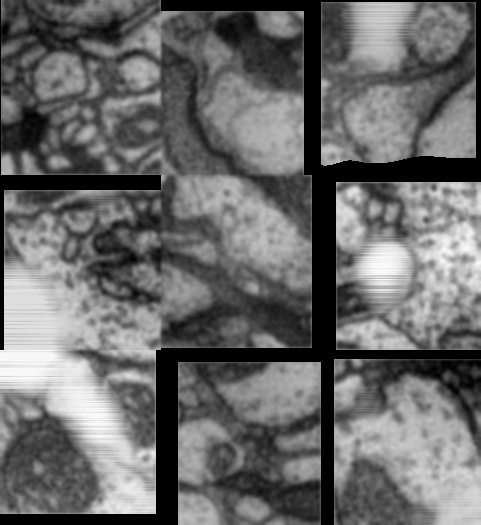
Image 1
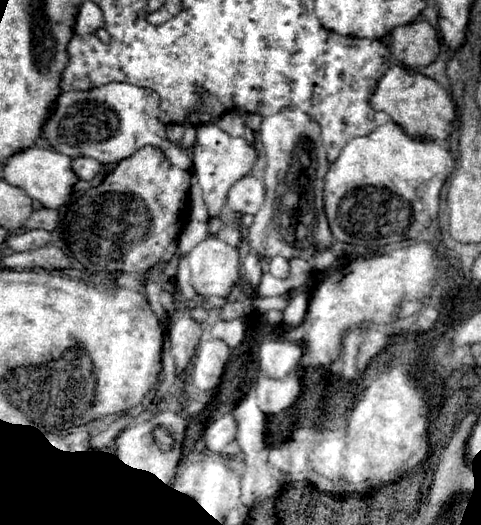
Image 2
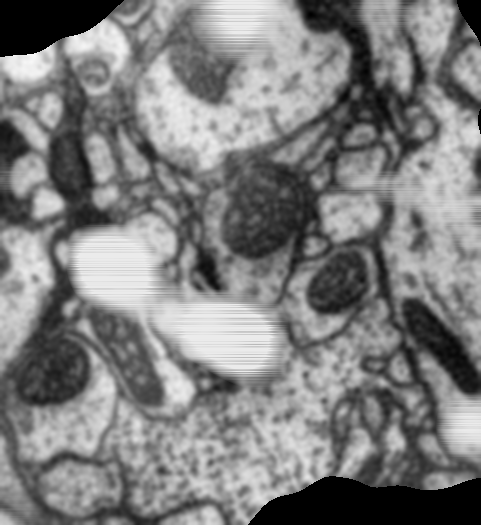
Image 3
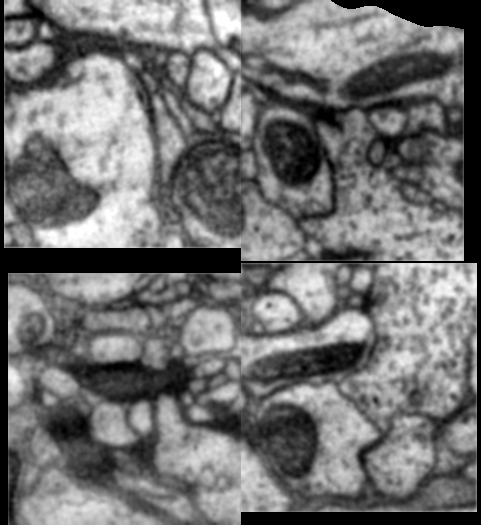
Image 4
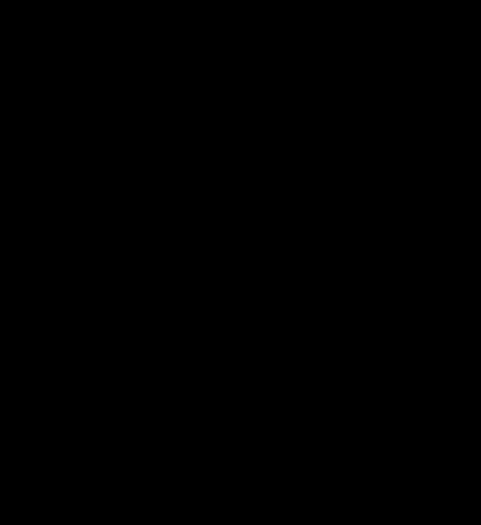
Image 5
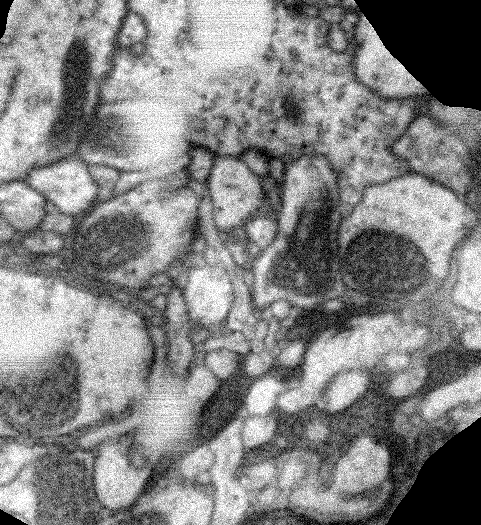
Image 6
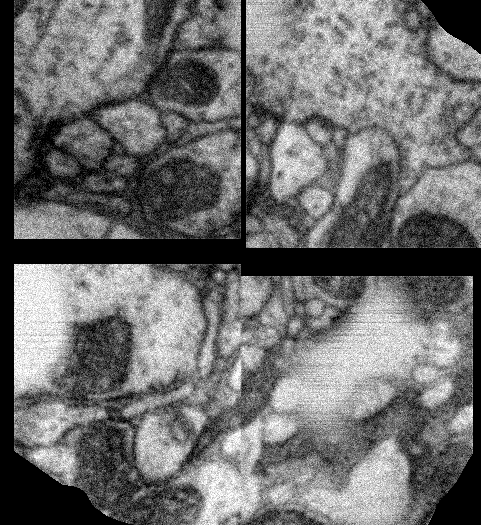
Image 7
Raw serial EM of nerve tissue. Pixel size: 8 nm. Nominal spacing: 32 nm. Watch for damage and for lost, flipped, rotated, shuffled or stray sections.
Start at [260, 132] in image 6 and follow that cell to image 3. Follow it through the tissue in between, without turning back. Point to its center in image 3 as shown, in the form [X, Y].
[264, 441]

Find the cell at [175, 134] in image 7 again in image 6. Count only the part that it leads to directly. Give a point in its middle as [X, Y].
[108, 177]

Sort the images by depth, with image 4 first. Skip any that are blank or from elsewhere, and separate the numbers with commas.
4, 1, 3, 2, 7, 6

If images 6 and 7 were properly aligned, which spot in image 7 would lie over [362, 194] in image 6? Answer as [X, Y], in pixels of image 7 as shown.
[421, 176]

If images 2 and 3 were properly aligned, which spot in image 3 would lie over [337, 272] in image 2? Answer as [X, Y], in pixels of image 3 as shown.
[48, 306]

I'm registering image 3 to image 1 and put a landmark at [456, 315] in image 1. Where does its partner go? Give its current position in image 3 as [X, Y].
[139, 468]

